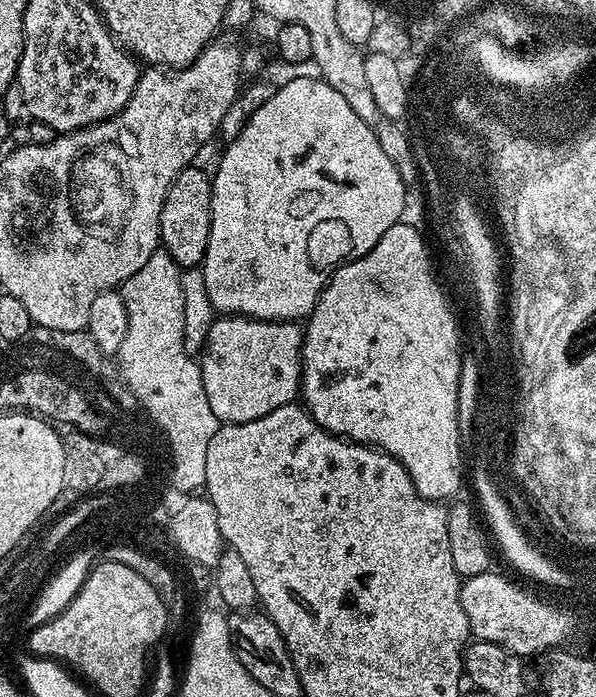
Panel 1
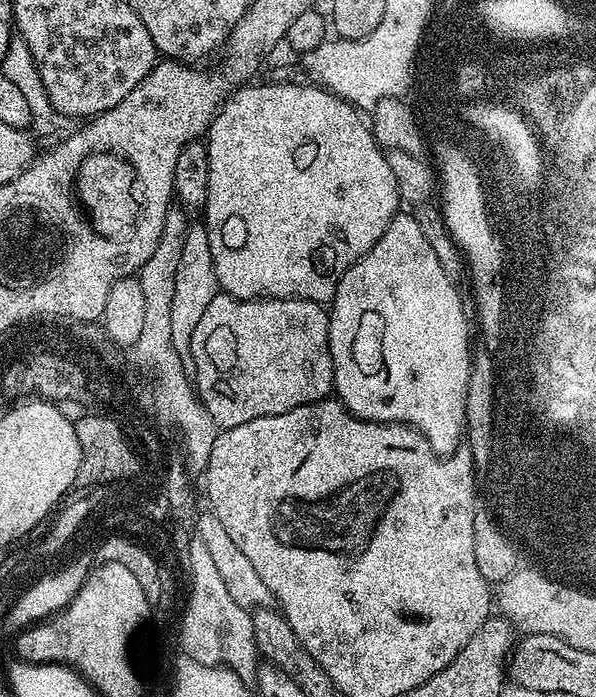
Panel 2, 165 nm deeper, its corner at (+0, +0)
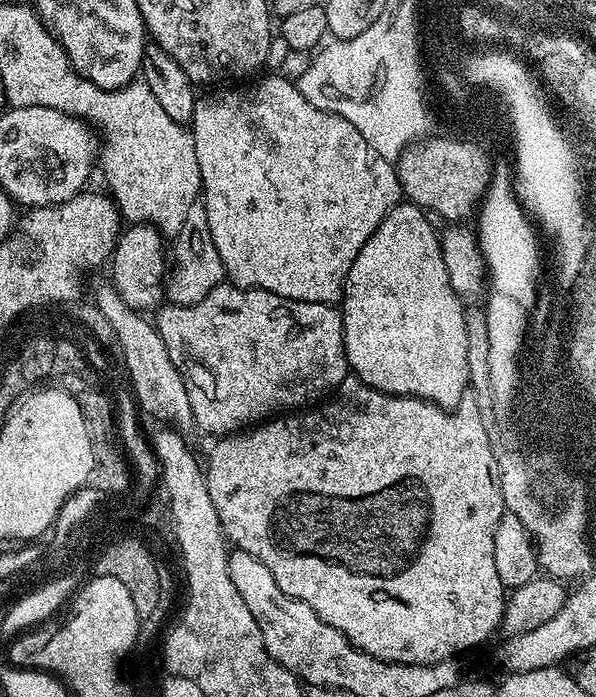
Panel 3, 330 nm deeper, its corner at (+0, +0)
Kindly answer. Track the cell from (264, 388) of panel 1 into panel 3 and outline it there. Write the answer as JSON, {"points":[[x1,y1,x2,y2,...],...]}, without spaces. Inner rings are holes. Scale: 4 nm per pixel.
{"points":[[225,282,214,286,202,302,182,306,181,304,165,303,159,309,159,318,156,318,156,325,160,330,161,336,168,338,170,362,174,366,188,364,190,370,190,388,204,388,204,398,214,398,214,404,218,404,218,438,226,436,226,430,233,434,245,431,277,414,288,414,293,410,303,409,305,406,315,405,323,401,325,397,336,391,336,388,350,374,348,367,348,355,344,349,344,318,339,307,330,304,319,304,318,302,302,302,301,300,291,300,282,298,270,290,261,288,240,288,231,282]]}

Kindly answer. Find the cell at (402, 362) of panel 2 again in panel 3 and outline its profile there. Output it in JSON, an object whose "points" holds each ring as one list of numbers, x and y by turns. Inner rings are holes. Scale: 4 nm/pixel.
{"points":[[397,202,386,214,386,218,370,234,366,246,354,258,354,266,350,266,350,274,344,283,344,299,342,301,342,315,344,318,344,349,348,355,348,367,362,382,374,386,383,392,395,396,416,396,419,400,431,400,440,408,454,409,465,399,464,391,469,391,468,371,466,370,466,311,460,295,455,292,450,284,450,277,443,262,442,250,438,232,432,229,429,213,425,209,411,202]]}

